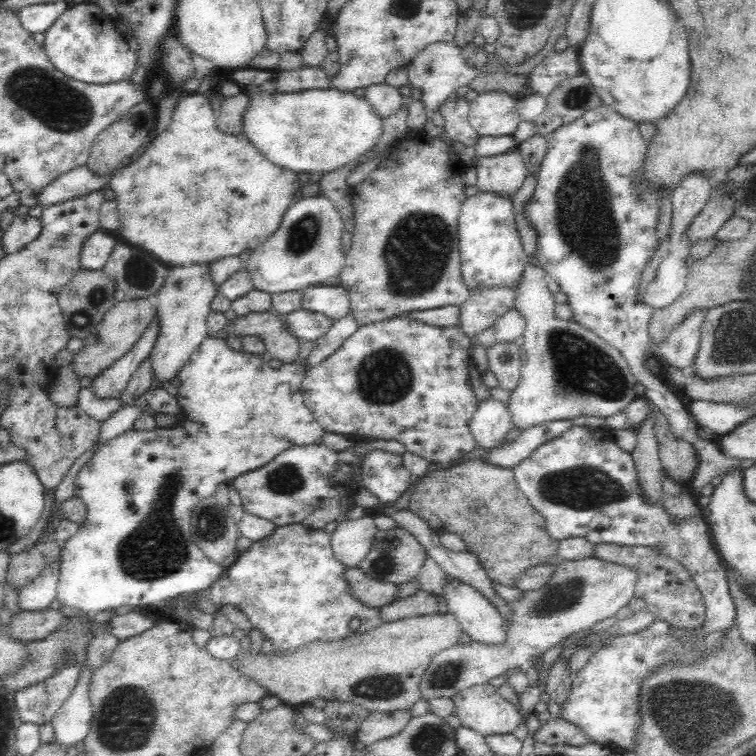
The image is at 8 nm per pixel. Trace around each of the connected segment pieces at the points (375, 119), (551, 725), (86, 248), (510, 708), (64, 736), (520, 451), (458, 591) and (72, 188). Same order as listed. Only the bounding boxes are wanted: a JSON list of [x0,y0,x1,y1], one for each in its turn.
[[242,85,383,174],[533,718,593,749],[80,230,121,270],[452,683,521,737],[51,670,93,747],[484,419,574,469],[442,578,507,647],[35,165,110,209]]

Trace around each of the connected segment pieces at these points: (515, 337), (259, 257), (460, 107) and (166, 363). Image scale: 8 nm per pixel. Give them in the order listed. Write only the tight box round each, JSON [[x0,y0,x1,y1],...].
[[301,308,526,465],[246,195,346,296],[439,98,479,146],[150,263,218,386]]

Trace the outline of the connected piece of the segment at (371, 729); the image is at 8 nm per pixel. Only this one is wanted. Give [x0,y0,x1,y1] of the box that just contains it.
[355,709,412,746]

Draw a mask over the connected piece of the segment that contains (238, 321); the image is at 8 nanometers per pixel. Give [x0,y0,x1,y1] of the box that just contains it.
[214,310,300,363]

